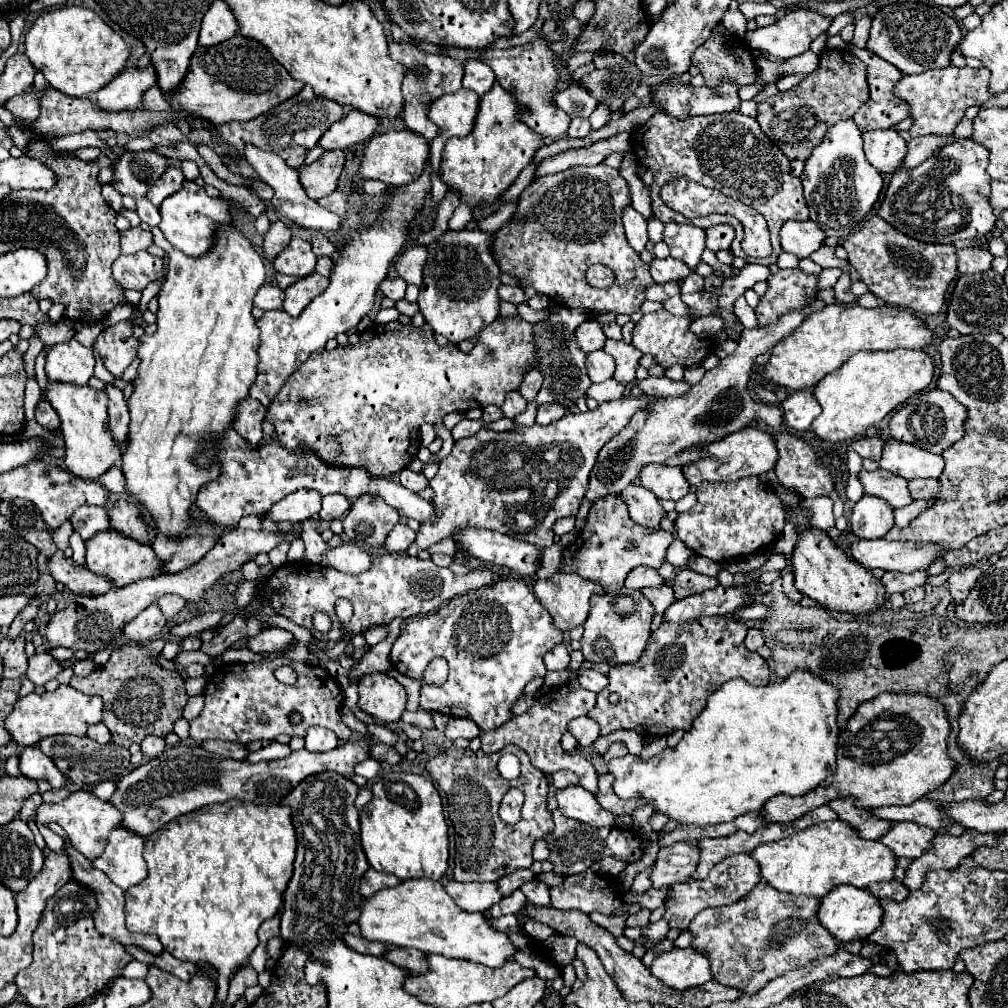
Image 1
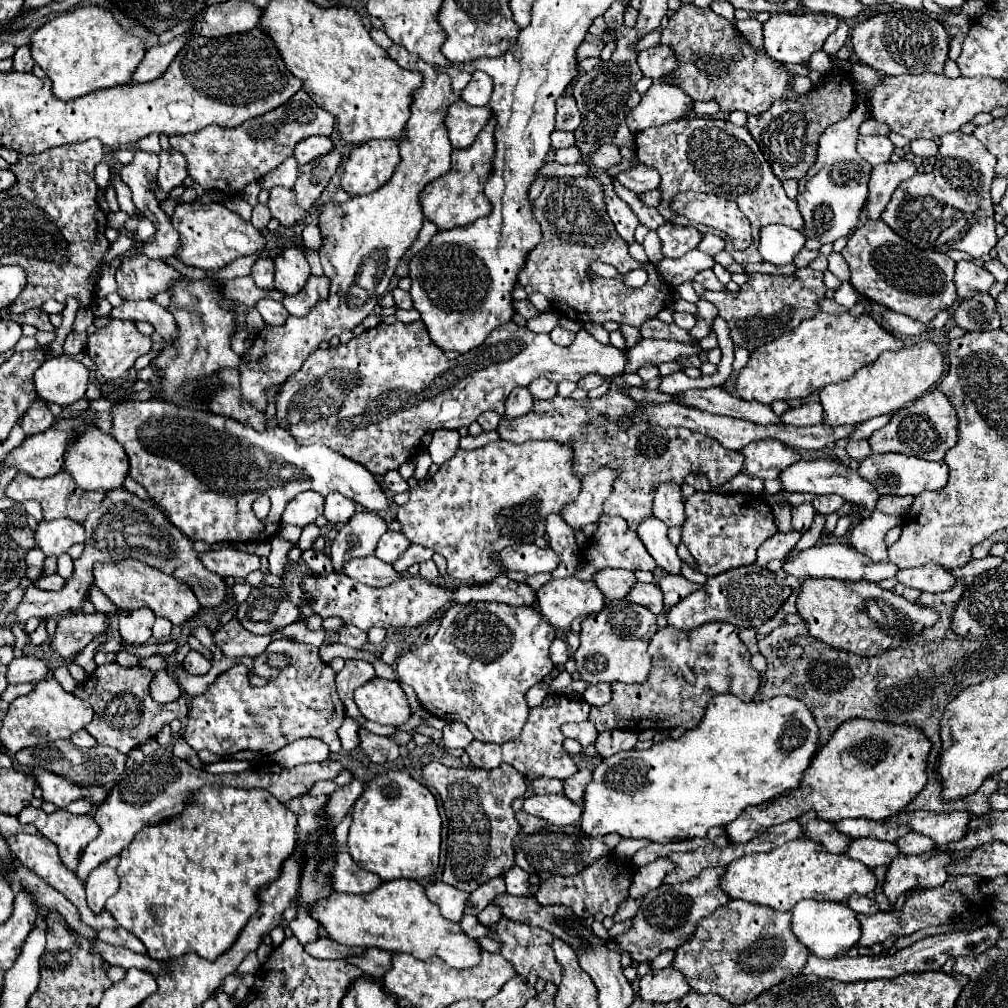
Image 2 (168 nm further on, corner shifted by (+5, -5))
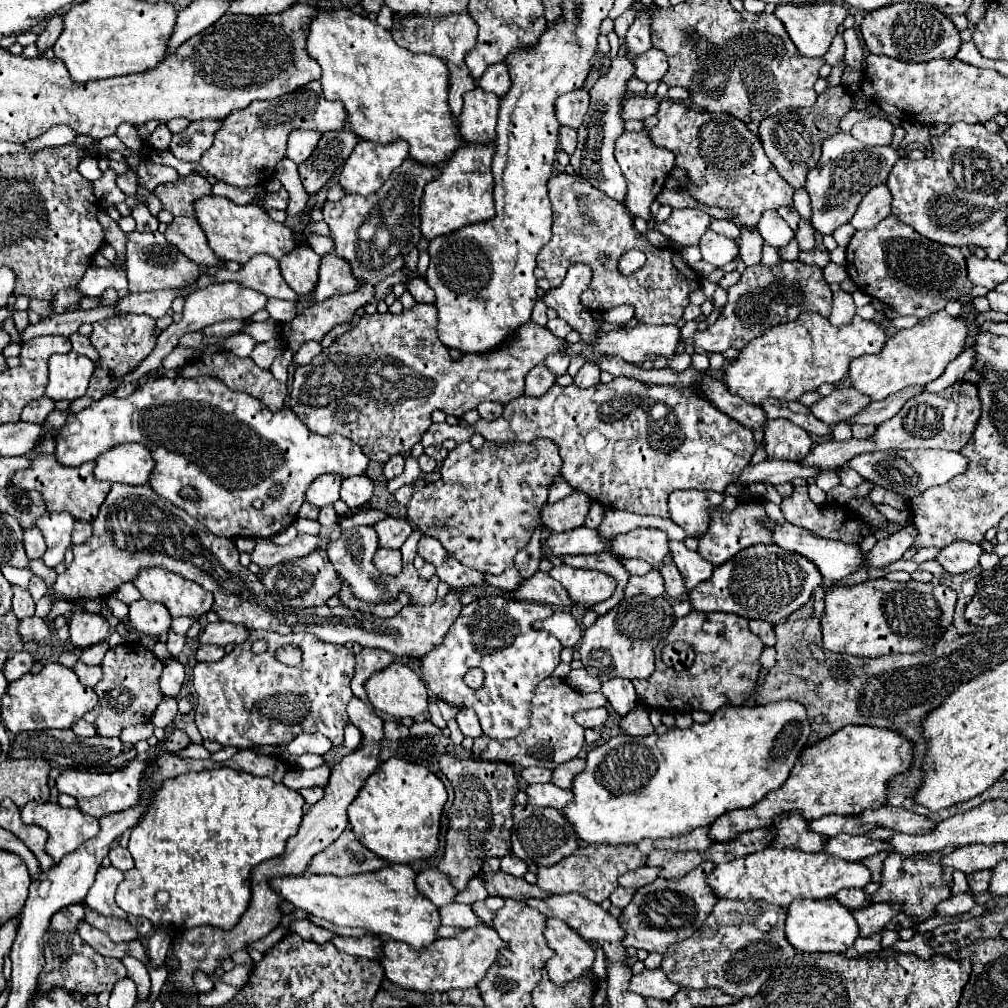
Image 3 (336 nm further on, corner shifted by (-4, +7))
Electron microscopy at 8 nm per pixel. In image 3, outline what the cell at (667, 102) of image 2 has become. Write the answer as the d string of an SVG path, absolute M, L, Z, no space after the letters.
M634 95L634 97L624 99L622 109L624 109L624 113L622 113L624 121L628 121L628 119L642 121L642 119L658 113L658 99L646 97L646 95Z

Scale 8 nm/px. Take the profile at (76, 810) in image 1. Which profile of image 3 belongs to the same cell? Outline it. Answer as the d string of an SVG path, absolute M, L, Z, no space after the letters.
M28 803L22 807L22 821L40 825L48 831L46 851L60 861L64 855L76 851L82 843L92 839L98 831L98 819L82 813L78 807L68 809L56 803Z

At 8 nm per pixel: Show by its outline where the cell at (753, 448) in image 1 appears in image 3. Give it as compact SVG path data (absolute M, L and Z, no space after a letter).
M772 419L764 425L764 451L768 459L790 459L802 461L806 453L810 453L812 439L810 435L786 421L786 419Z

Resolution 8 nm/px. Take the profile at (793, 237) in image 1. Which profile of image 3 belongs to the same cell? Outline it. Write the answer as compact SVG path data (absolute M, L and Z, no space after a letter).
M766 211L762 215L762 219L758 221L758 231L760 231L764 243L778 247L778 249L786 247L794 239L794 231L776 211Z

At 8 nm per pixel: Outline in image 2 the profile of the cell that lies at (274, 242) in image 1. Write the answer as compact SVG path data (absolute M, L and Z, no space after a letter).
M259 259L253 263L251 267L251 275L253 283L259 287L259 289L267 289L271 291L273 289L273 261L271 259Z

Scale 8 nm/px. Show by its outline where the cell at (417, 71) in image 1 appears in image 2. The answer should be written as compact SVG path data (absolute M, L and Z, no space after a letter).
M391 45L387 49L387 53L401 67L417 69L425 77L425 85L413 97L411 119L407 123L407 135L405 135L405 139L399 141L401 163L397 165L397 171L393 173L389 183L385 183L375 193L351 197L345 203L329 201L329 203L323 205L323 211L319 213L319 229L321 229L321 237L323 237L323 245L319 249L319 257L321 257L321 265L323 265L325 277L331 279L331 293L329 293L329 299L327 301L319 301L311 309L311 313L307 317L301 317L301 319L289 317L285 325L281 325L281 327L265 327L253 339L253 345L251 345L249 353L241 359L239 373L241 373L243 397L247 401L251 401L251 405L255 409L265 409L267 407L265 389L271 387L271 385L281 385L287 377L297 373L297 369L301 369L305 359L315 349L319 349L319 343L323 339L329 341L331 337L337 337L337 335L341 335L347 329L355 329L355 325L359 325L367 315L371 315L377 309L379 297L383 293L387 293L387 289L389 289L389 283L393 279L397 263L401 261L401 257L409 249L409 245L413 245L413 241L417 239L417 233L419 233L419 229L423 225L421 209L417 209L417 197L419 197L421 189L425 189L427 183L431 183L437 177L449 173L449 169L451 169L451 151L453 151L453 147L451 147L449 133L447 133L447 127L445 127L445 115L447 115L447 107L461 99L461 91L469 83L471 73L459 69L457 65L425 63L419 55L409 53L403 45Z

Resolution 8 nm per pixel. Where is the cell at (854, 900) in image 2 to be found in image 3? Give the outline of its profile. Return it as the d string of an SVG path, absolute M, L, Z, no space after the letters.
M842 889L840 893L836 893L836 899L842 901L842 905L848 909L860 909L872 903L870 895L864 889Z

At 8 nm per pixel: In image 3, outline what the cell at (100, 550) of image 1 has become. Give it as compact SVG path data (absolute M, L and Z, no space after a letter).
M146 567L132 579L146 601L160 601L172 617L200 617L210 611L212 597L198 583L160 567Z

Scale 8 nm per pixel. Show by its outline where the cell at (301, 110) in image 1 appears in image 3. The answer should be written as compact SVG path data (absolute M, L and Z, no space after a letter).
M310 81L308 85L282 95L278 99L270 99L270 101L252 101L246 109L236 109L234 113L230 113L226 119L222 119L222 129L214 135L214 143L212 147L202 155L200 165L204 167L204 171L208 175L214 175L218 181L224 181L228 185L246 189L246 187L254 187L254 185L262 185L268 179L264 179L264 169L274 169L276 163L280 159L284 159L286 155L286 141L288 135L296 129L318 129L318 131L336 131L342 129L346 123L346 111L344 105L338 101L328 101L322 93L320 81Z

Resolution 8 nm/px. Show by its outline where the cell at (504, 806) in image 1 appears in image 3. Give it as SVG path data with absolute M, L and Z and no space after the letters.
M516 805L512 809L514 829L512 829L512 853L526 863L536 863L538 867L552 867L560 863L566 855L574 853L580 845L578 837L574 837L574 829L570 829L570 821L562 817L562 811L552 807L538 805Z

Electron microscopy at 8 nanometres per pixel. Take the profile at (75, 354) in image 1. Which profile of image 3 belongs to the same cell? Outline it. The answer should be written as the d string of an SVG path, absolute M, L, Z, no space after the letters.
M70 351L66 355L50 357L48 369L50 381L46 385L46 395L54 401L74 401L86 393L94 373L94 363L86 355Z

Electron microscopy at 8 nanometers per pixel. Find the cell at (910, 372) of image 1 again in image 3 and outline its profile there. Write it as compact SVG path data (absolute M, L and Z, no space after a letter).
M938 311L922 319L912 329L898 331L886 341L880 353L856 357L850 363L848 371L850 385L862 395L868 395L872 401L882 401L888 395L894 395L914 385L926 385L928 381L940 377L946 365L962 353L966 335L966 323L960 317L950 317L946 315L946 311Z

